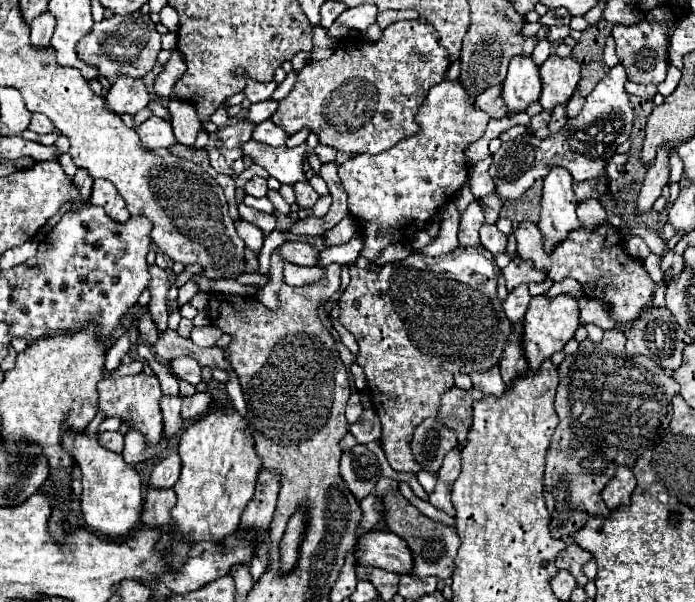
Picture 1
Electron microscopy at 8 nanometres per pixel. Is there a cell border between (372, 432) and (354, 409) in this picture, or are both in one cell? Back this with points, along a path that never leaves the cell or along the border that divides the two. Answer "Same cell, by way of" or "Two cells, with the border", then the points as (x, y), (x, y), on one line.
Two cells, with the border (350, 424), (354, 424), (355, 422), (359, 421), (359, 418), (361, 418), (361, 416), (363, 415), (364, 409)

